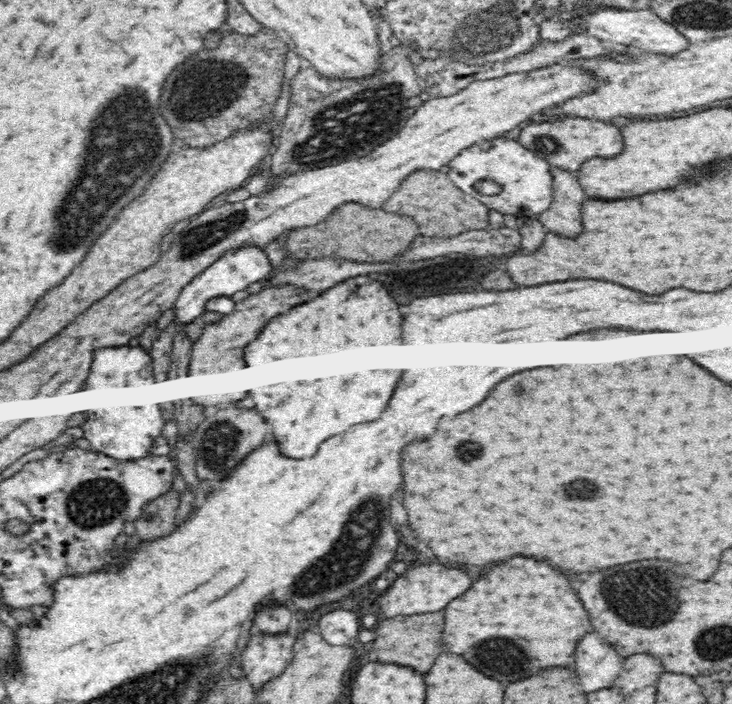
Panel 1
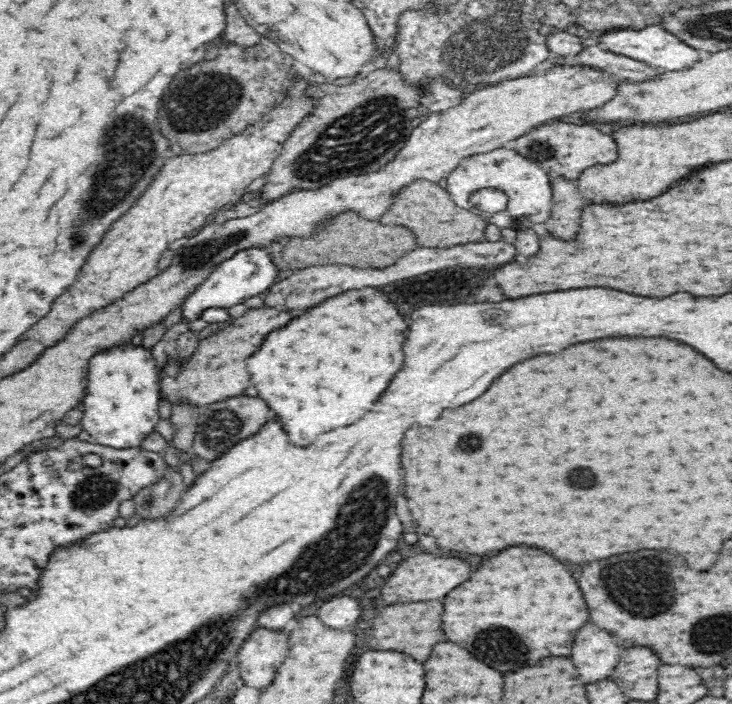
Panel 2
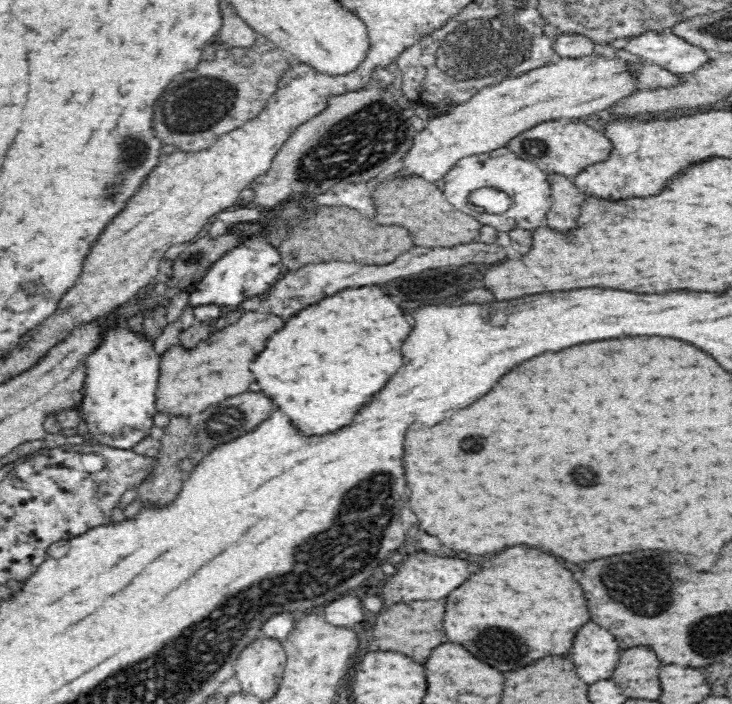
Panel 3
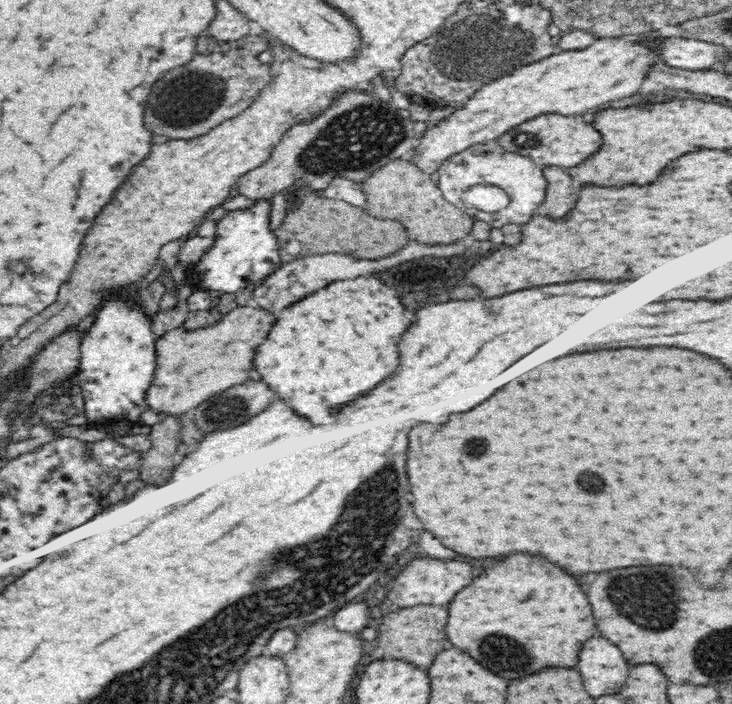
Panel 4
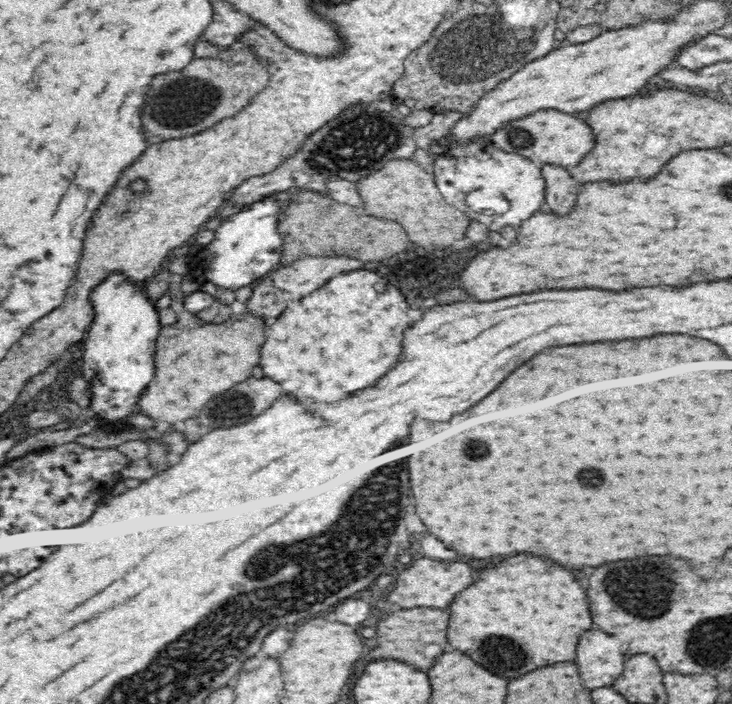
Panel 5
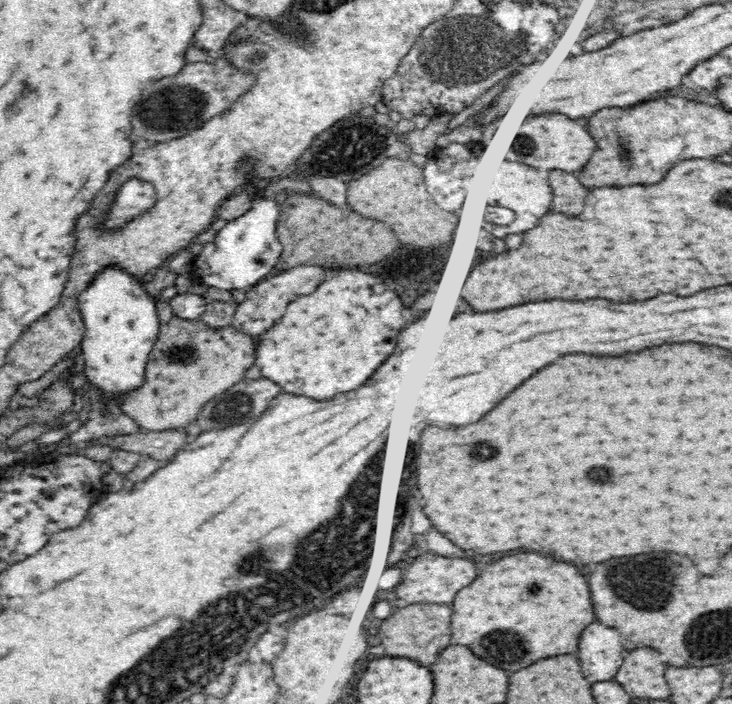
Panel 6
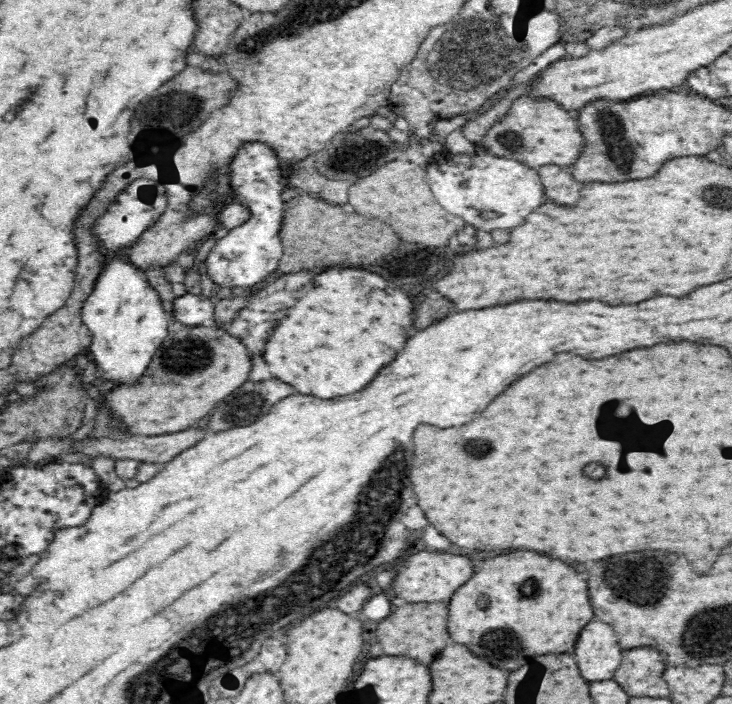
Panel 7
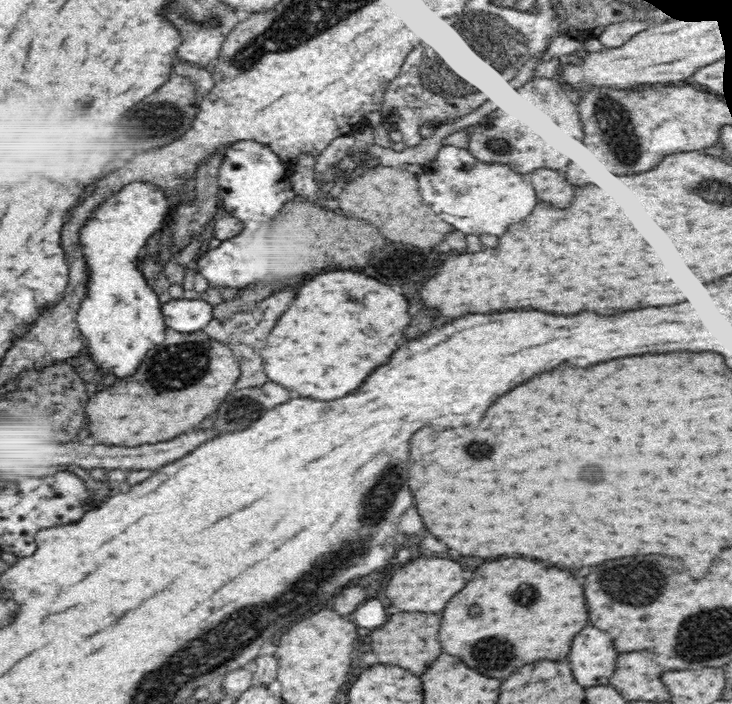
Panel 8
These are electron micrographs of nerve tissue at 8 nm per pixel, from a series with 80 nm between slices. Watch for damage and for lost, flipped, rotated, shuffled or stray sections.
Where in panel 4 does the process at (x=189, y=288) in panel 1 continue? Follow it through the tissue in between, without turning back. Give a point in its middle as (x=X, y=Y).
(x=246, y=252)

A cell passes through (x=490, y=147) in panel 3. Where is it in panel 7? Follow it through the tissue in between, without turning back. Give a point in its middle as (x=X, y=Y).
(x=652, y=59)

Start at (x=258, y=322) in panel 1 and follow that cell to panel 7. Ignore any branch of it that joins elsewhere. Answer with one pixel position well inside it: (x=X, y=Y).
(x=197, y=365)

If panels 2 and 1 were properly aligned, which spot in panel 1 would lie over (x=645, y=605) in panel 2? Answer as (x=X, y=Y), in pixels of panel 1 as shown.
(x=646, y=614)

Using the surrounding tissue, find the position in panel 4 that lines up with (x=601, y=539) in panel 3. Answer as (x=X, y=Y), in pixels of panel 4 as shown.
(x=606, y=551)

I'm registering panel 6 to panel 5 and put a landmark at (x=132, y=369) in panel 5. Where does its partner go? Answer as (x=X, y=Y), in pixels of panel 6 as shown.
(x=128, y=375)

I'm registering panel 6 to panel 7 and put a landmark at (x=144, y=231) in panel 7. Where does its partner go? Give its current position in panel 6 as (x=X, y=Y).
(x=137, y=228)

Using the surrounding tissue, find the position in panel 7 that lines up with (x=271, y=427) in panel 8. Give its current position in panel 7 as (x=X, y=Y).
(x=277, y=421)

